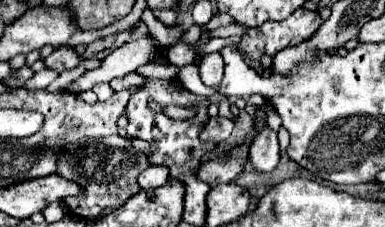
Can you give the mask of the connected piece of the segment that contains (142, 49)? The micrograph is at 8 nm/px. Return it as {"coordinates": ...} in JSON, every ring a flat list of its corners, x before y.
{"coordinates":[[152,35,140,37,136,41,128,41,122,47,114,49,98,69,86,71,80,79,72,81,66,91,72,91,74,95,80,95,84,91,90,91,98,83,110,83,116,77,124,77,132,71,136,71,140,65,150,63,154,55,154,45,152,45]]}

